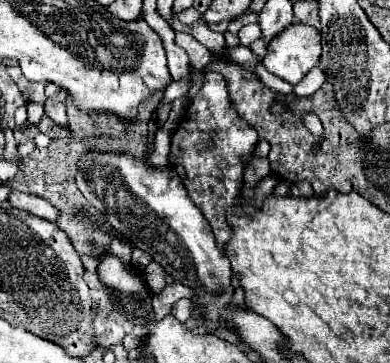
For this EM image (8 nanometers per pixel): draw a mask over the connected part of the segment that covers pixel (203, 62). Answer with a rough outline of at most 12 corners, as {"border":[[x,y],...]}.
{"border":[[186,33],[176,43],[188,53],[192,67],[202,69],[214,55]]}

